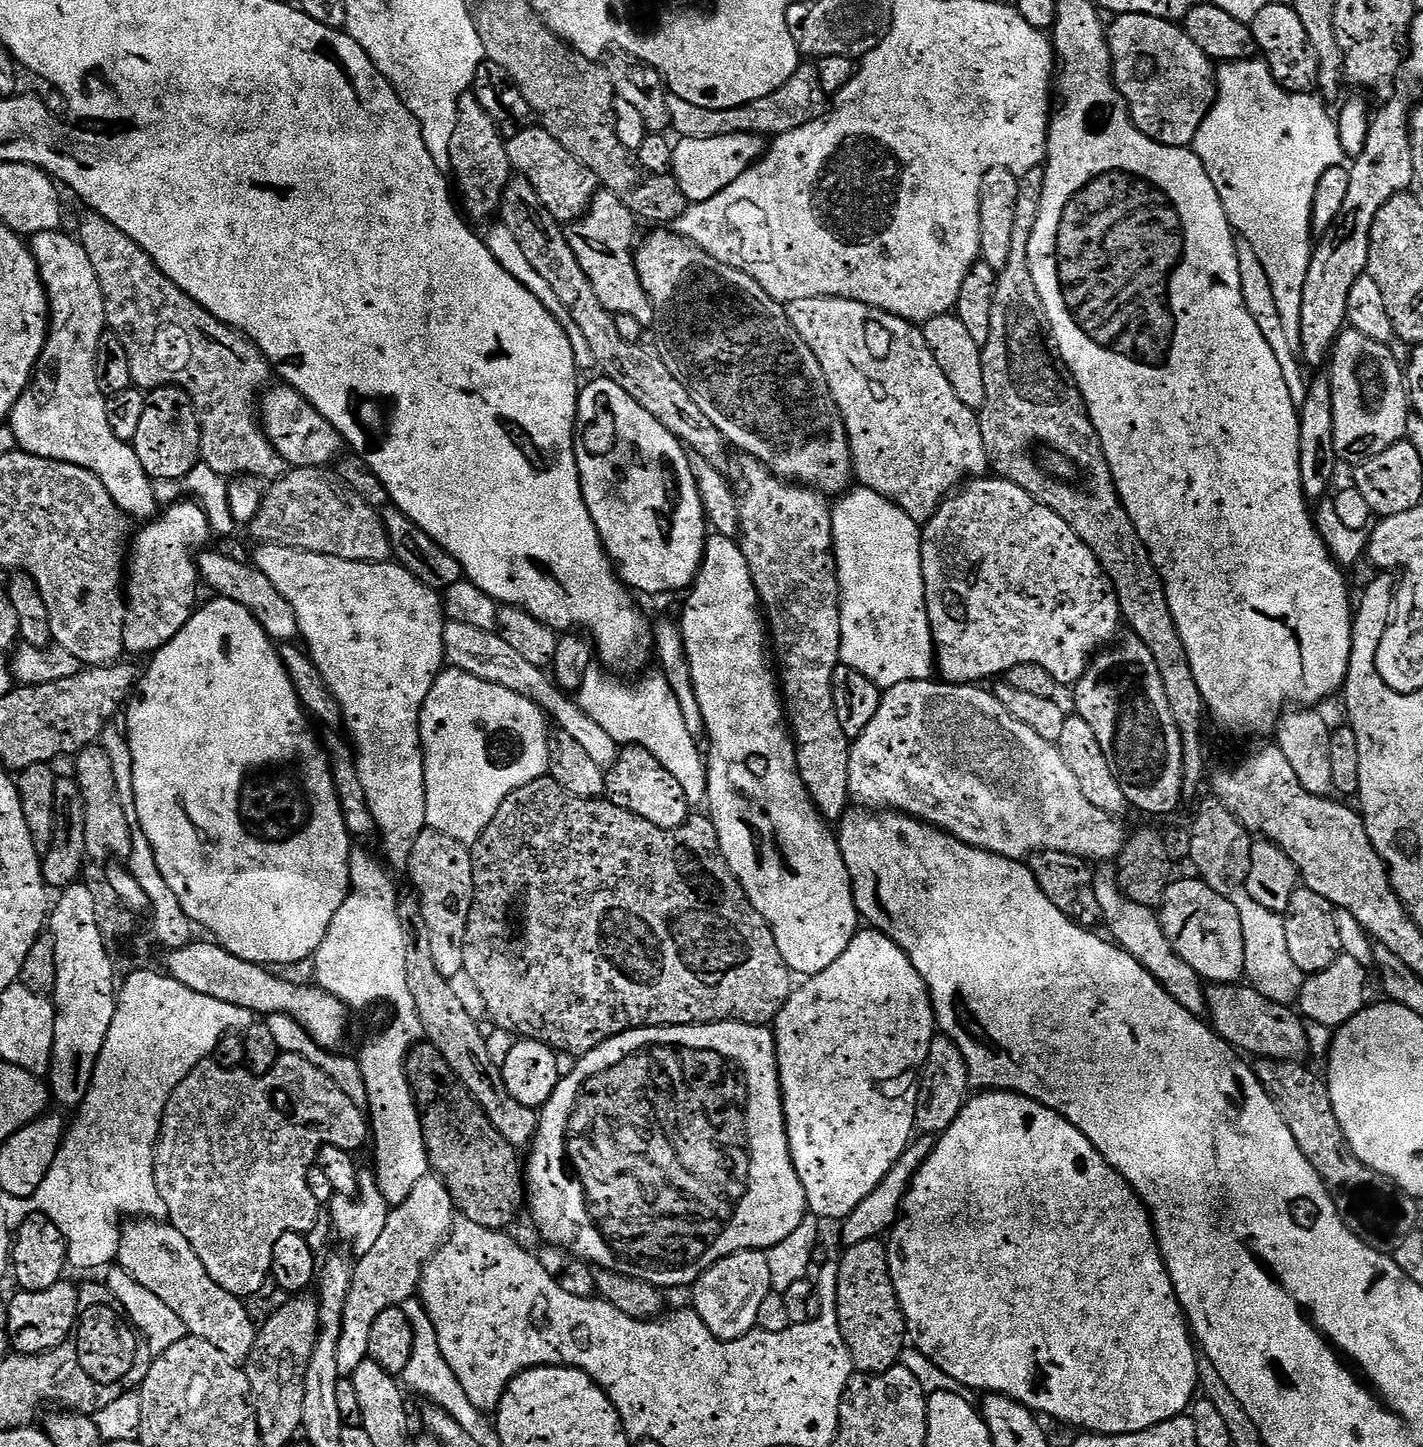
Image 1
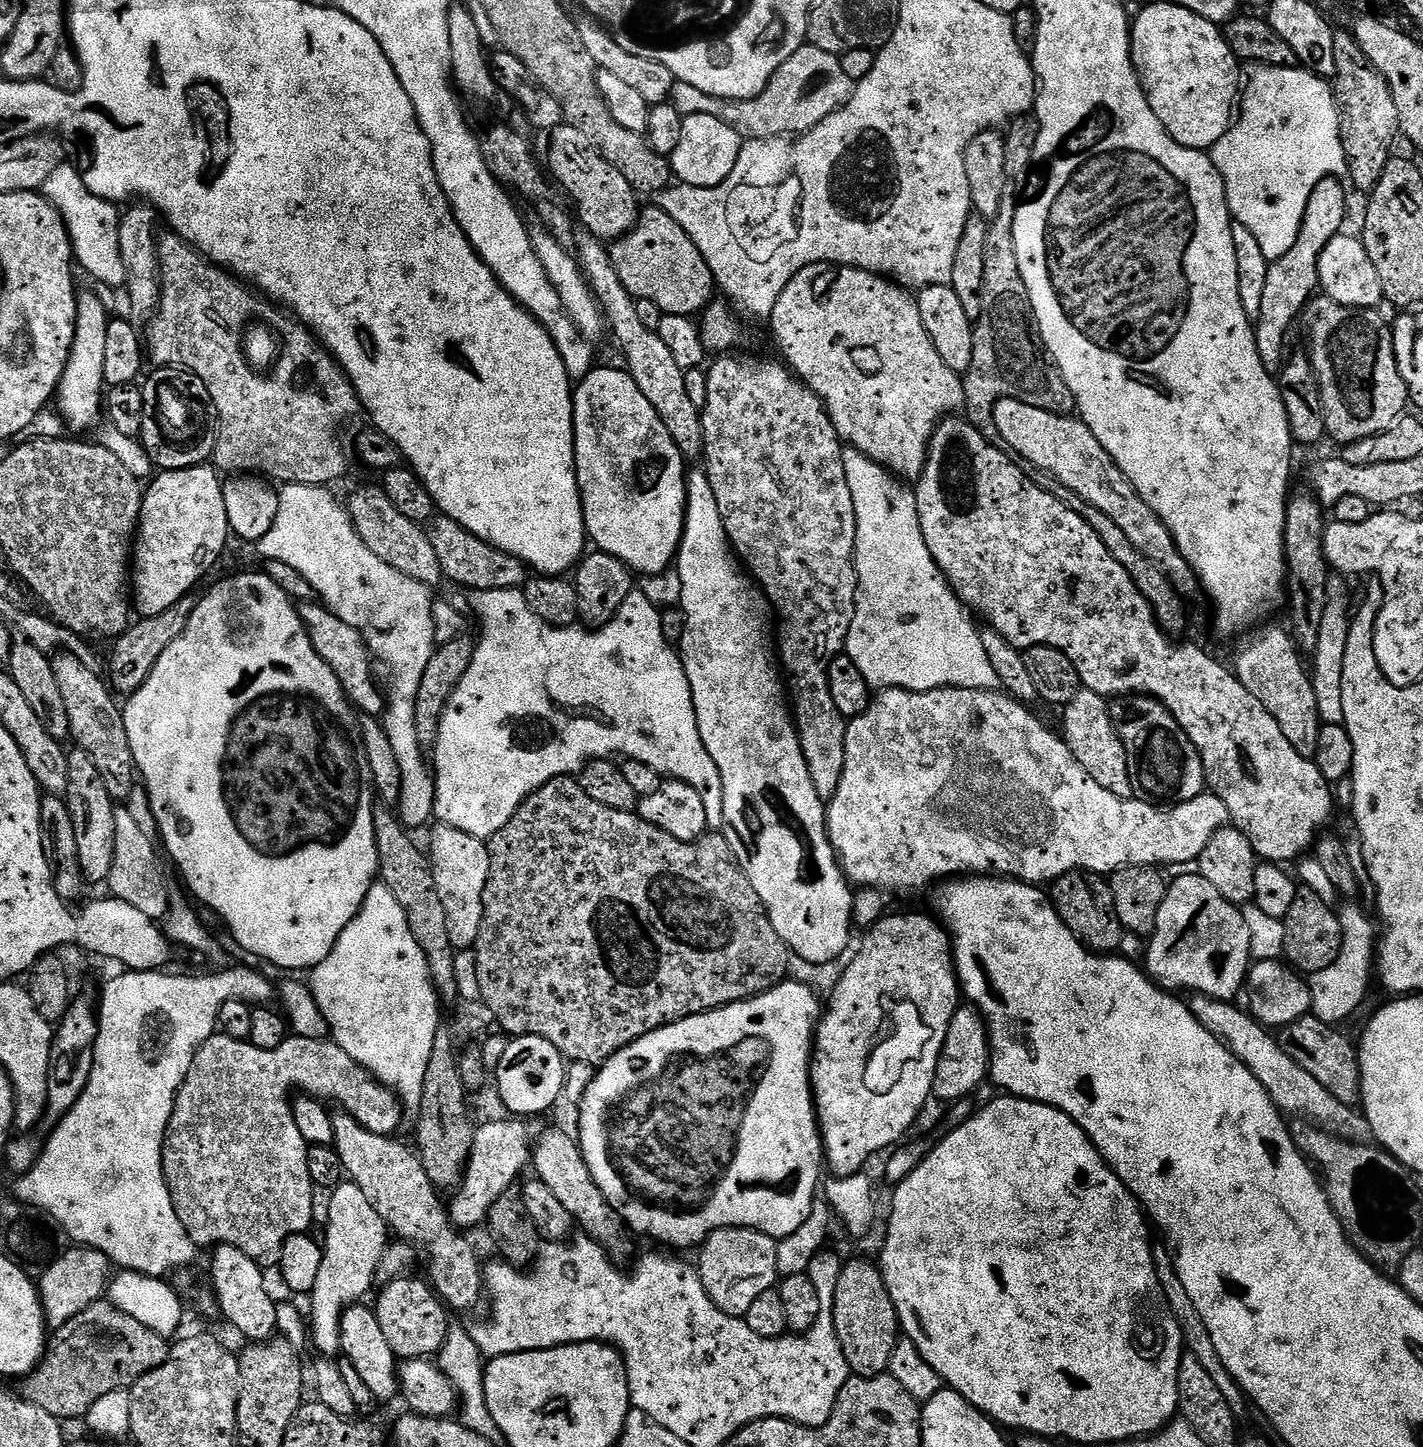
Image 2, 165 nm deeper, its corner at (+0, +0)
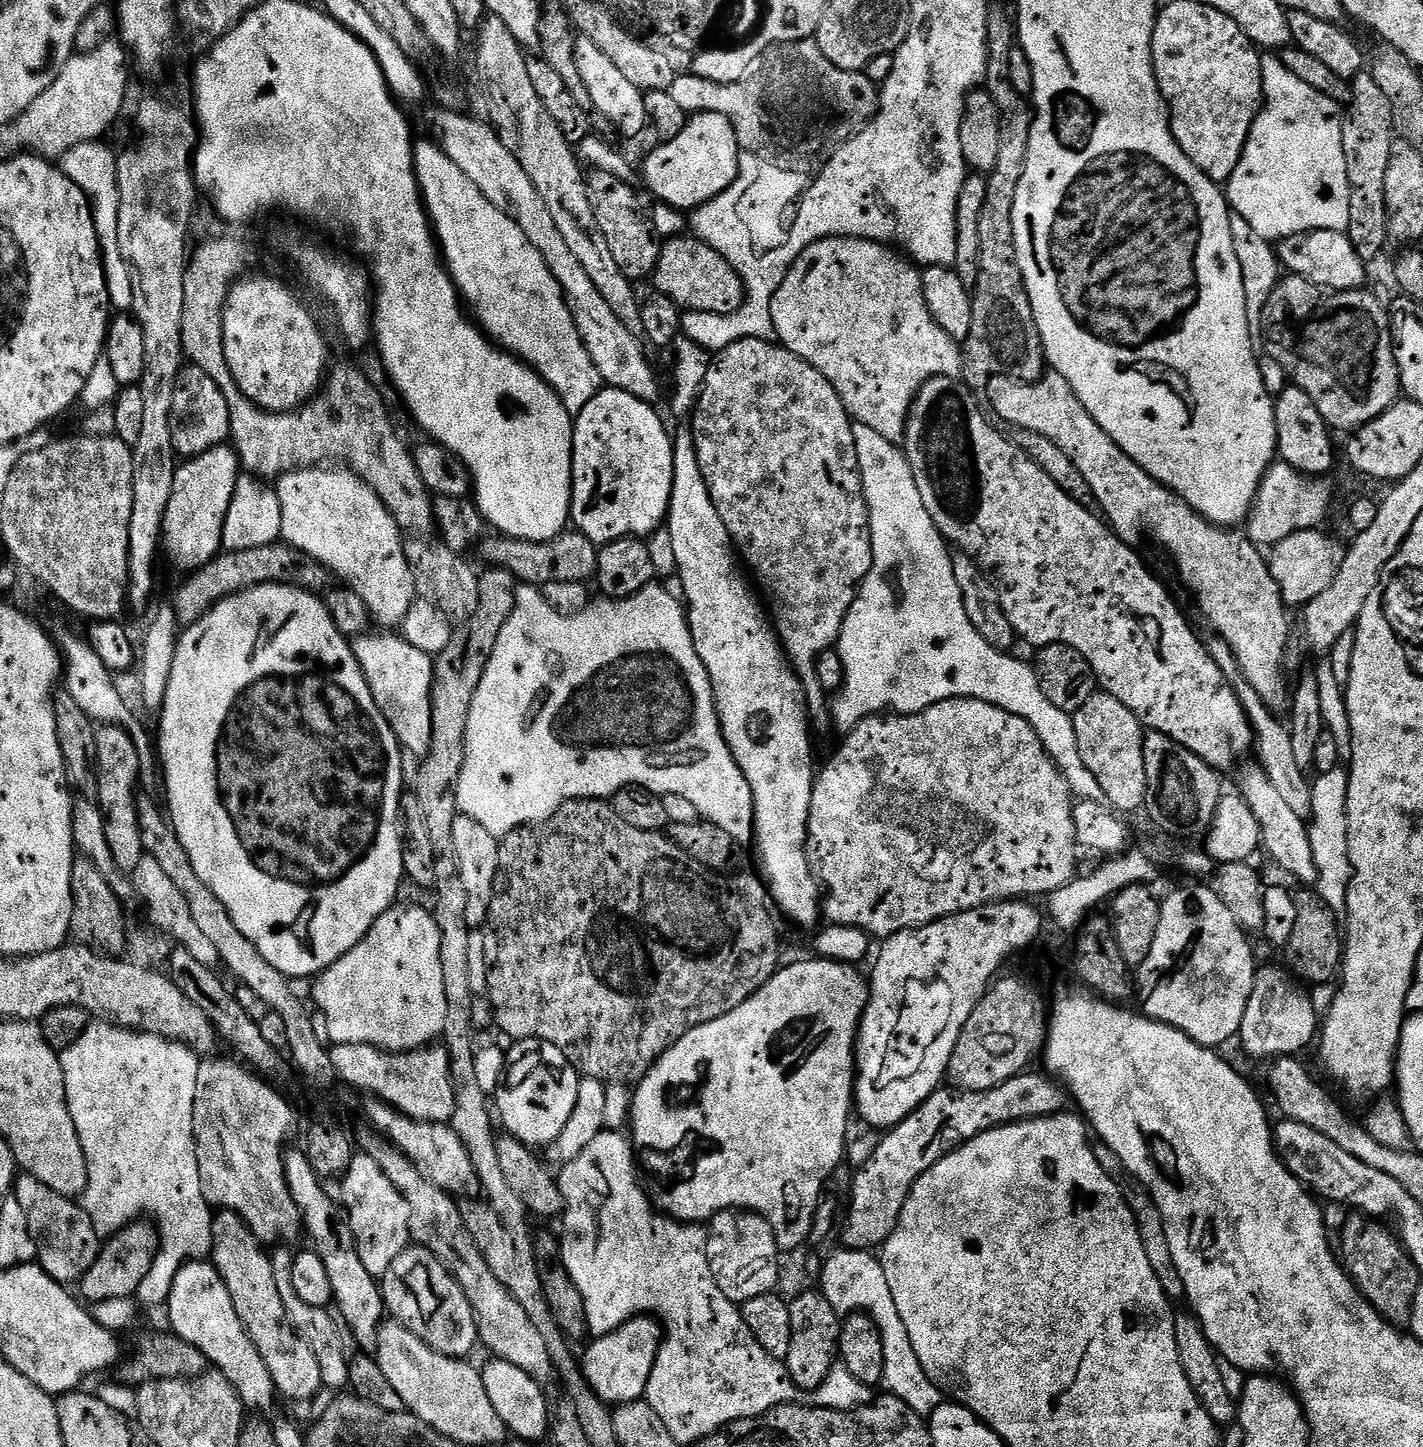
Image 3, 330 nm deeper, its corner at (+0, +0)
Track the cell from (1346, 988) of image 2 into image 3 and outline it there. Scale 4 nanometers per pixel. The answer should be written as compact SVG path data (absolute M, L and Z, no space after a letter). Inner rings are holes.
M1343 767L1319 773L1312 780L1314 822L1308 824L1310 848L1316 859L1314 891L1337 914L1348 911L1348 884L1352 881L1350 822L1348 821L1348 773Z

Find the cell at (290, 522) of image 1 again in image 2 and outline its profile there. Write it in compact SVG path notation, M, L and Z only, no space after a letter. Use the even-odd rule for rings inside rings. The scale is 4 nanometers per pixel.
M383 491L356 492L346 500L346 507L348 517L352 519L362 542L366 542L368 549L379 560L386 562L386 566L406 574L406 578L414 578L414 582L425 586L441 583L442 573L438 566L438 554L434 554L434 546L427 531L421 525L410 522L406 514L398 514L398 510L394 510L390 498L385 496Z

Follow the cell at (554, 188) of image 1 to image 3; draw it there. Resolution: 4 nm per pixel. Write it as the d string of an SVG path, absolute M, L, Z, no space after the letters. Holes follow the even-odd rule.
M592 170L587 173L588 197L590 206L594 209L594 218L598 218L598 226L610 245L610 254L614 262L618 262L618 270L626 274L626 278L633 282L647 281L658 266L661 237L657 236L652 227L652 221L646 212L640 209L636 201L636 192L629 181L609 172Z

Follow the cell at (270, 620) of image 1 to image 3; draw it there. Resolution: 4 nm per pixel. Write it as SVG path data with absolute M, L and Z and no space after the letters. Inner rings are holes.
M358 635L351 641L354 658L362 666L362 674L378 702L378 710L390 722L400 747L409 757L422 758L430 750L432 741L432 669L433 657L410 646L403 635L370 636Z

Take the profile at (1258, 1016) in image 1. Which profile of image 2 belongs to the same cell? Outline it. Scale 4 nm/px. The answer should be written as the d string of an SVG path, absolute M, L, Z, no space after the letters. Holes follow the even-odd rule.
M1305 1018L1287 1027L1286 1034L1288 1041L1285 1039L1282 1044L1286 1054L1290 1054L1306 1074L1314 1074L1314 1078L1318 1078L1338 1102L1352 1106L1355 1100L1357 1103L1361 1099L1360 1057L1349 1037L1315 1018Z

